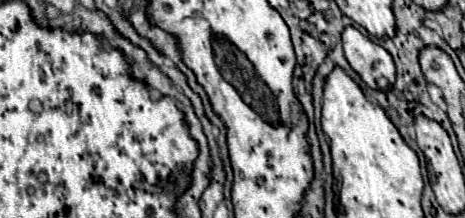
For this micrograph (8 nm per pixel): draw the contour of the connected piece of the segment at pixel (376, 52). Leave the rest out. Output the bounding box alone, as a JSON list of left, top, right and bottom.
[342,27,396,91]

